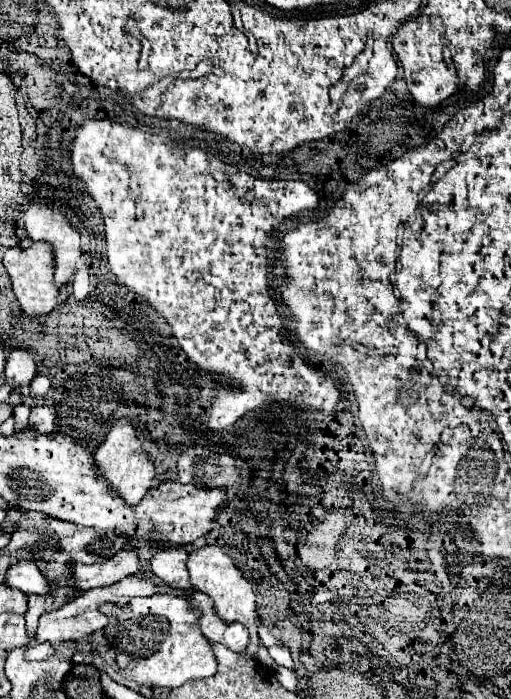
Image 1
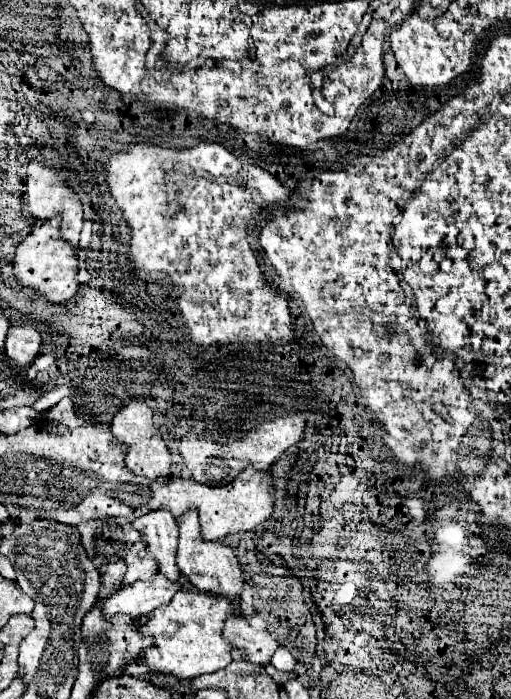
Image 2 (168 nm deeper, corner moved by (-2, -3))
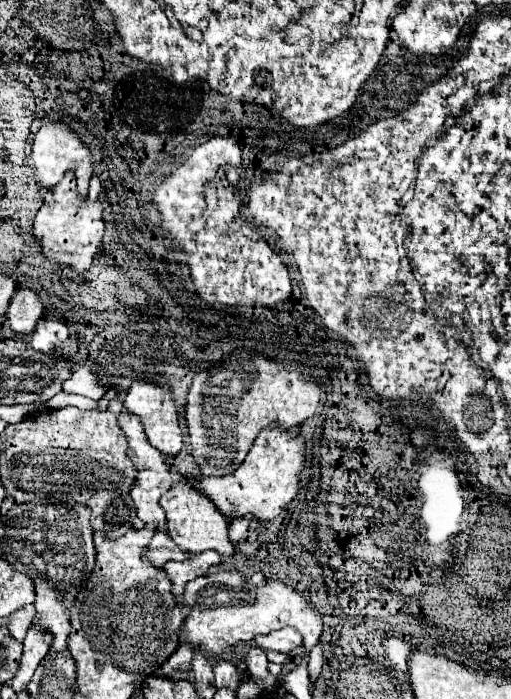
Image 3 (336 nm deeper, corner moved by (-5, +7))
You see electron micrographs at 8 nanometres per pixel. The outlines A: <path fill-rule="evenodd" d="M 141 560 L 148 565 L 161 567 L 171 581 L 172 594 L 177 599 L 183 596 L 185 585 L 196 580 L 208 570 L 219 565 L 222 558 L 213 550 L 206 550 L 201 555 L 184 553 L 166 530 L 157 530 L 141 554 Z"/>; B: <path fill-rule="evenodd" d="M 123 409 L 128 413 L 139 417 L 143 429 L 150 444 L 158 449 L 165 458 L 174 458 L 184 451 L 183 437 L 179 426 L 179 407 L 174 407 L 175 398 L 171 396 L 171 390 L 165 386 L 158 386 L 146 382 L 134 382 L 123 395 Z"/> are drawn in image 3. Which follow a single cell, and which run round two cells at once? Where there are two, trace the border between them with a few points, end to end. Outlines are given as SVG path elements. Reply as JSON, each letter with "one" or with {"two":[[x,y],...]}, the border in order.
{"A":{"two":[[191,556],[178,561],[168,560],[161,567]]},"B":"one"}

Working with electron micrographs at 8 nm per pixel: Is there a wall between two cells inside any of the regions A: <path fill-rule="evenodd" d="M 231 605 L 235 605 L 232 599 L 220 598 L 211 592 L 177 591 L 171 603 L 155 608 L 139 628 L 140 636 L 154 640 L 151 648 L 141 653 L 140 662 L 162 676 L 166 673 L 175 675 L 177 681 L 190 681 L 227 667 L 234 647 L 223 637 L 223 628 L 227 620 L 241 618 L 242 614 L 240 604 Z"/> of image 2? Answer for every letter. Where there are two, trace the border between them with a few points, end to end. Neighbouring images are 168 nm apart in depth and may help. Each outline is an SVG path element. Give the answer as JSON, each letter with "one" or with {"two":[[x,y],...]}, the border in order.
{"A":"one"}

